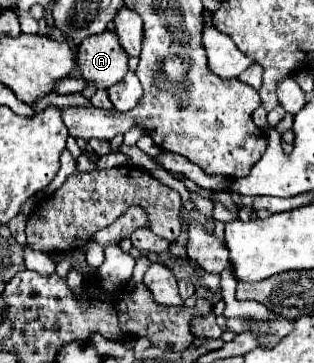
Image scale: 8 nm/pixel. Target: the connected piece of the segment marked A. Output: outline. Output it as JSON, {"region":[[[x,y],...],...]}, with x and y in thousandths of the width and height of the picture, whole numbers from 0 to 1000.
{"region":[[[369,88],[274,105],[248,132],[248,187],[261,215],[306,231],[306,242],[350,242],[408,198],[408,149],[376,116]]]}

